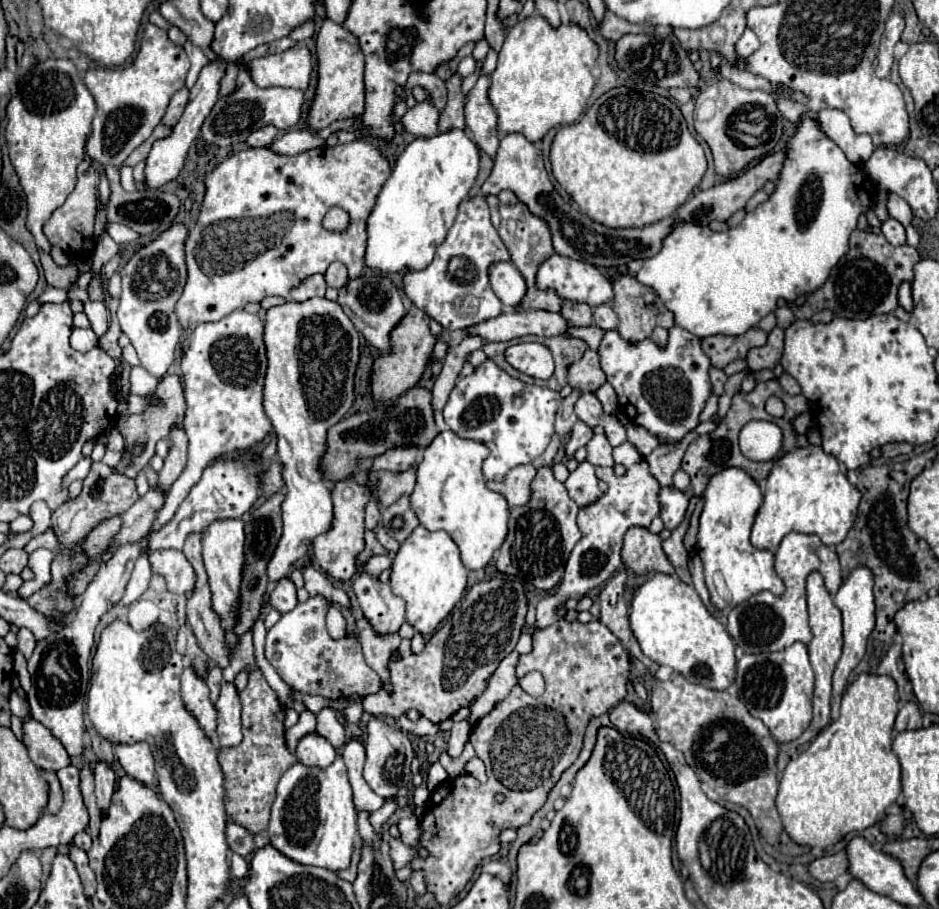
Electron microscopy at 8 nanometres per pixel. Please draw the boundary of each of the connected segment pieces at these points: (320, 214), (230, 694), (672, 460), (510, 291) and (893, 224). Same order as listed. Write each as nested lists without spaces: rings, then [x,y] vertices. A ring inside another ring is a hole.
[[[354,141],[354,143],[348,143],[348,145],[338,145],[338,147],[316,147],[316,149],[310,149],[310,151],[304,151],[304,153],[298,153],[298,155],[278,155],[274,153],[270,147],[260,147],[260,149],[246,149],[246,151],[240,151],[238,155],[232,155],[228,159],[224,159],[216,169],[212,169],[206,177],[204,177],[204,183],[206,183],[206,195],[204,195],[204,201],[202,201],[202,209],[200,209],[200,217],[198,221],[194,223],[194,227],[190,229],[190,235],[188,235],[188,241],[186,241],[186,265],[188,265],[188,281],[186,281],[186,287],[184,287],[184,293],[180,295],[178,303],[176,303],[176,317],[178,317],[178,323],[180,327],[194,327],[198,323],[206,323],[206,321],[218,321],[222,317],[226,317],[228,313],[236,311],[236,309],[242,309],[246,303],[252,303],[252,301],[262,301],[264,297],[268,295],[280,295],[280,297],[288,297],[290,289],[296,287],[302,279],[306,279],[308,275],[314,275],[314,273],[324,273],[326,267],[332,263],[332,261],[342,261],[346,267],[348,267],[348,275],[350,279],[358,277],[364,269],[364,255],[366,255],[366,243],[368,243],[368,231],[366,231],[366,219],[368,215],[372,213],[374,209],[374,203],[376,203],[376,197],[380,193],[380,189],[384,187],[386,179],[390,175],[390,165],[388,161],[382,157],[382,153],[378,151],[376,145],[372,145],[370,141]],[[330,207],[342,207],[348,215],[350,215],[350,225],[346,231],[342,233],[336,233],[336,231],[326,231],[322,227],[322,219],[326,215],[326,211]]]
[[[222,681],[218,707],[218,741],[220,747],[234,747],[242,741],[242,701],[238,689],[230,681]]]
[[[688,437],[684,439],[684,447],[682,445],[676,445],[676,447],[670,447],[670,445],[658,445],[648,457],[648,465],[650,465],[650,473],[658,479],[660,485],[672,485],[672,475],[680,469],[680,461],[682,461],[682,455],[686,451],[686,445],[688,445]]]
[[[496,261],[490,265],[490,285],[506,307],[516,307],[526,293],[526,281],[508,261]]]
[[[896,219],[884,221],[880,229],[882,229],[882,235],[888,239],[888,243],[892,243],[892,245],[902,245],[902,243],[906,243],[904,227],[902,227],[902,223],[898,223]]]

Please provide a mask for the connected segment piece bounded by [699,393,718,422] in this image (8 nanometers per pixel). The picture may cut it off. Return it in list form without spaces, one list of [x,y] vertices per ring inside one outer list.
[[[712,393],[708,401],[706,402],[703,411],[699,415],[699,421],[700,422],[707,421],[708,419],[710,419],[712,415],[714,415],[714,413],[716,413],[717,409],[718,409],[718,397],[714,393]]]

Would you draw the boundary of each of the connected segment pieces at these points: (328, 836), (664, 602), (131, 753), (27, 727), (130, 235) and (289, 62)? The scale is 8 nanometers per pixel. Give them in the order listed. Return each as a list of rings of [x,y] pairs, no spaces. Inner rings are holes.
[[[340,753],[326,769],[306,767],[298,761],[282,775],[272,805],[268,835],[278,851],[298,863],[326,867],[330,871],[346,869],[350,865],[356,837],[356,807],[352,801],[348,771]]]
[[[652,575],[636,589],[630,607],[630,627],[646,657],[714,691],[724,691],[734,683],[734,641],[724,625],[712,617],[692,585],[672,575]]]
[[[116,743],[114,753],[116,753],[118,763],[124,767],[124,771],[130,777],[146,785],[154,781],[154,757],[148,743],[134,743],[134,745]]]
[[[32,717],[26,719],[22,723],[22,731],[24,731],[22,741],[36,767],[58,771],[58,767],[64,767],[66,763],[70,763],[70,757],[68,757],[66,749],[62,747],[62,743],[40,721],[36,721]]]
[[[108,223],[108,235],[116,241],[116,243],[130,243],[134,239],[138,239],[136,231],[130,231],[130,227],[120,225],[120,223]]]
[[[292,47],[278,55],[252,59],[248,69],[258,87],[306,89],[312,73],[310,51],[306,47]]]

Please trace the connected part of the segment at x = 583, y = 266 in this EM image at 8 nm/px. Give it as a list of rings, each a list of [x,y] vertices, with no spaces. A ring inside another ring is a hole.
[[[554,253],[550,259],[546,259],[542,263],[542,267],[538,269],[538,277],[536,277],[536,285],[540,289],[552,287],[558,291],[558,295],[562,299],[570,299],[570,301],[578,301],[578,303],[588,303],[590,307],[596,307],[600,303],[612,303],[612,283],[608,277],[602,275],[602,271],[590,263],[584,261],[576,261],[564,255]]]

